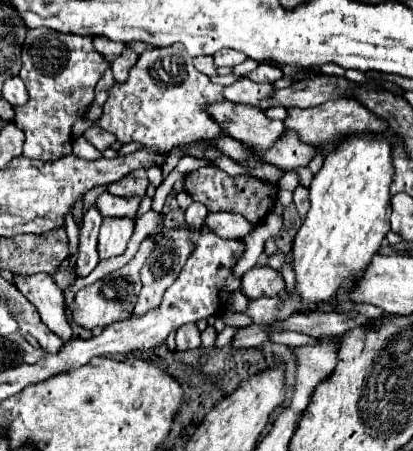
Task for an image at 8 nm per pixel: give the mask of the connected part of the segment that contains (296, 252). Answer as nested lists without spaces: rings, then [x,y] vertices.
[[[366,133],[364,137],[352,137],[342,143],[332,155],[324,159],[322,169],[314,175],[310,185],[310,211],[304,217],[292,243],[292,269],[296,275],[294,293],[280,297],[280,311],[276,323],[286,321],[294,313],[318,311],[320,303],[334,301],[340,289],[352,291],[356,281],[364,275],[372,257],[378,253],[382,239],[390,231],[388,211],[390,211],[390,179],[392,179],[392,149],[390,143],[378,139],[376,133]]]

